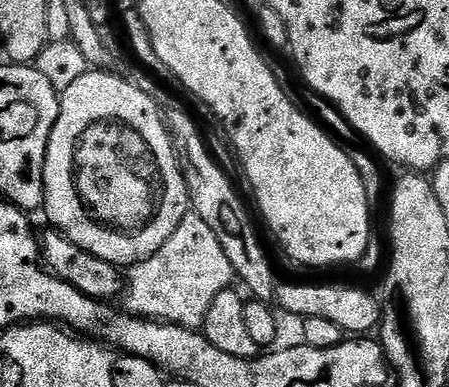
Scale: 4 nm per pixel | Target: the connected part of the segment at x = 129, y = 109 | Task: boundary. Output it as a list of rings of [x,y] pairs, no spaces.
[[[102,68],[91,69],[84,76],[80,76],[80,80],[76,80],[69,88],[61,91],[58,119],[52,128],[52,136],[48,140],[46,159],[42,169],[42,204],[44,215],[46,214],[47,220],[50,221],[47,223],[61,232],[65,238],[72,240],[72,244],[80,244],[84,252],[92,256],[100,256],[100,260],[108,260],[114,266],[129,268],[135,266],[137,262],[148,260],[153,254],[160,252],[160,248],[164,248],[172,232],[176,232],[180,220],[184,220],[184,216],[191,209],[190,193],[186,187],[182,169],[178,167],[178,161],[174,155],[174,145],[170,139],[170,129],[166,126],[163,107],[158,107],[152,95],[145,94],[140,87],[133,86],[128,79],[121,78],[118,74],[106,73],[110,72]]]

